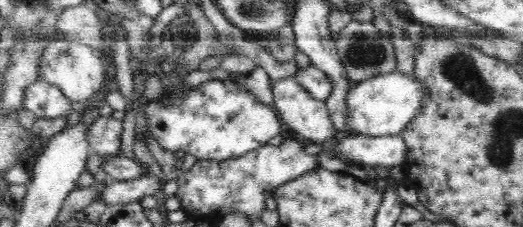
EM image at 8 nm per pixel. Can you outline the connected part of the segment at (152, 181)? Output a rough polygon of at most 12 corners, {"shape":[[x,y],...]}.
{"shape":[[148,172],[100,190],[105,204],[129,204],[163,188]]}

